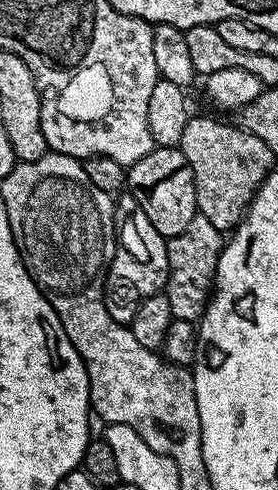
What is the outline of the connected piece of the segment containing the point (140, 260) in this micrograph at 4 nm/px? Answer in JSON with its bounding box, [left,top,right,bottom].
[106,193,168,325]

